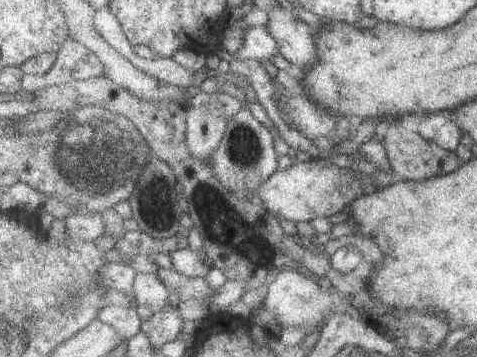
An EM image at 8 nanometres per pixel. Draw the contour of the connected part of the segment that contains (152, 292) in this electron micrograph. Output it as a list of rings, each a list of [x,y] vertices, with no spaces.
[[[138,273],[134,282],[136,302],[141,306],[146,306],[157,314],[163,311],[173,310],[169,288],[157,276],[157,273]]]

